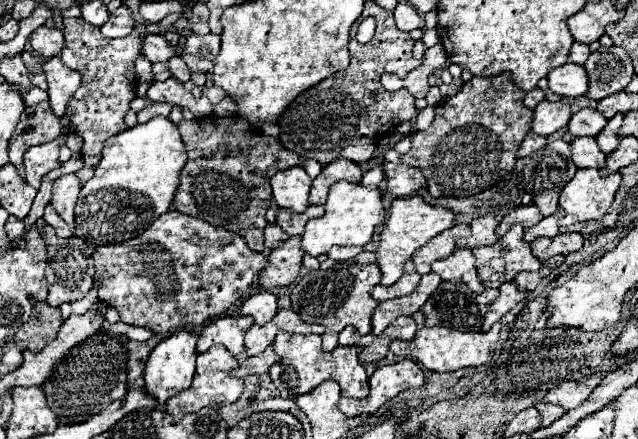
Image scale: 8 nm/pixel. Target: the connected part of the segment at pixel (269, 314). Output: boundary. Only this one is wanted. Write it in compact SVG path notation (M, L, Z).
M267 291L255 293L243 303L241 315L251 315L257 325L265 325L277 315L277 297Z

